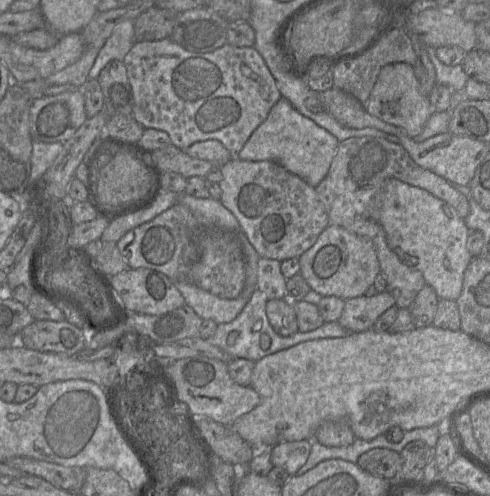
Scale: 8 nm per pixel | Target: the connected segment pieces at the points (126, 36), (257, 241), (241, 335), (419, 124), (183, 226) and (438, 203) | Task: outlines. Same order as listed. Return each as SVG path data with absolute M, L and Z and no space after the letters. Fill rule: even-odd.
M133 20L119 23L100 49L88 73L88 79L96 79L104 66L112 60L123 62L125 55L135 42Z
M234 156L221 167L220 202L233 213L258 255L280 262L299 258L330 225L315 187L275 161L246 161Z
M256 289L252 294L251 299L245 305L241 313L231 322L218 324L215 334L206 340L209 343L227 352L232 358L243 358L251 360L253 362L257 362L268 355L271 355L281 350L288 349L305 341L323 338L339 338L349 334L349 332L344 329L338 321L335 321L324 323L321 327L313 331L297 331L296 333L290 336L281 336L274 331L274 329L269 323L269 320L266 315L267 301L268 298L266 297L265 293ZM233 331L237 332L237 338L233 344L229 345L227 343L227 336L230 332ZM262 335L268 335L270 337L271 343L267 350L263 350L260 347L260 337Z
M391 63L381 69L365 109L370 115L401 128L411 138L422 133L434 112L429 97L422 92L414 67L407 63Z
M176 203L149 222L128 231L116 242L116 245L129 268L150 268L163 273L173 282L192 282L199 288L222 299L237 298L245 284L245 260L239 237L234 233L221 230L209 224L202 217L196 217L189 208L182 204ZM190 242L197 245L199 259L189 266L184 262L184 250Z
M390 178L370 202L368 216L383 227L389 247L405 264L423 274L439 299L459 298L465 270L474 257L467 247L471 231L452 206L427 190Z

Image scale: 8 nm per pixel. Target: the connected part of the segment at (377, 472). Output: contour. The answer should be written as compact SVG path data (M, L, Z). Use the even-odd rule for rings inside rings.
M373 448L360 455L356 464L374 476L394 480L400 475L402 459L400 453L396 451L386 448Z

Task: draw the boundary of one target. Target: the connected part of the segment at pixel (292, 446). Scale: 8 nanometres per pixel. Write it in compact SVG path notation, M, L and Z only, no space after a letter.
M301 440L278 443L271 448L271 461L275 467L284 468L294 475L307 461L312 448L312 440Z

